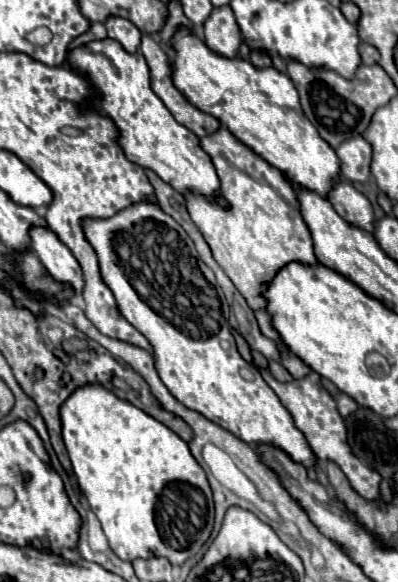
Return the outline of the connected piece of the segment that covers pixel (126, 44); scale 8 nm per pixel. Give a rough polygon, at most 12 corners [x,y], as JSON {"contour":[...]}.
{"contour":[[125,18],[105,22],[107,36],[137,52],[141,32]]}

